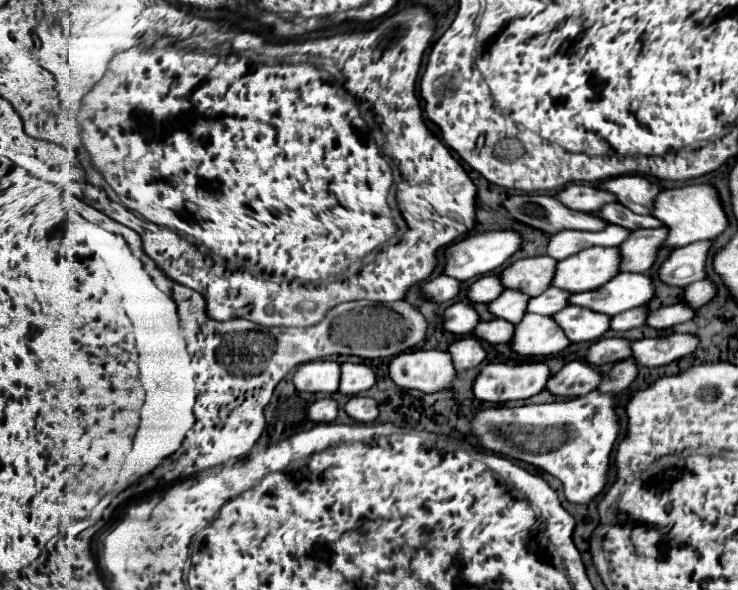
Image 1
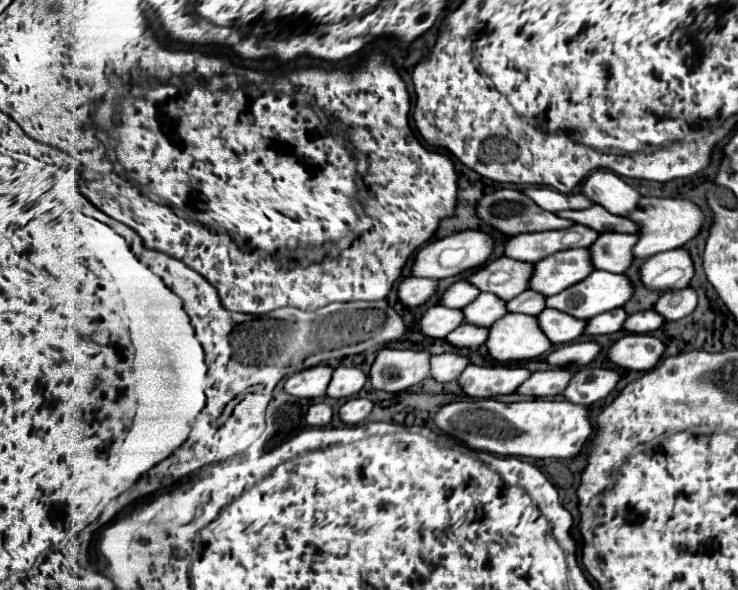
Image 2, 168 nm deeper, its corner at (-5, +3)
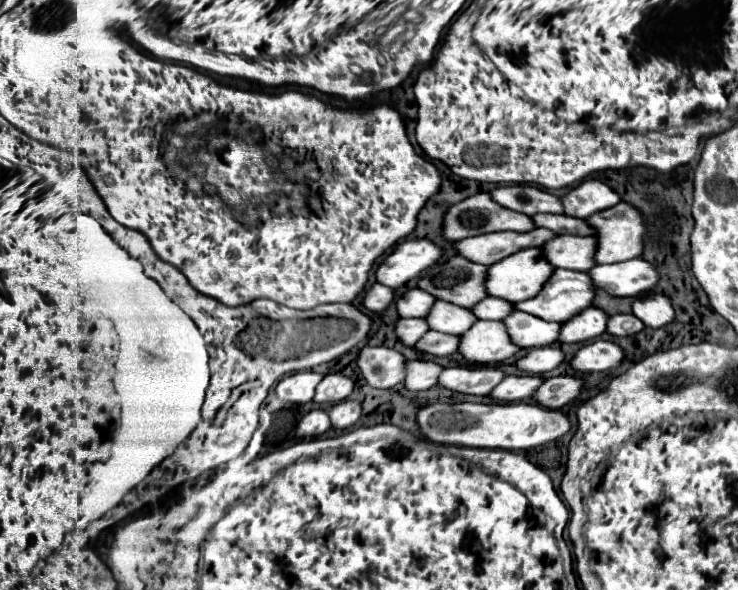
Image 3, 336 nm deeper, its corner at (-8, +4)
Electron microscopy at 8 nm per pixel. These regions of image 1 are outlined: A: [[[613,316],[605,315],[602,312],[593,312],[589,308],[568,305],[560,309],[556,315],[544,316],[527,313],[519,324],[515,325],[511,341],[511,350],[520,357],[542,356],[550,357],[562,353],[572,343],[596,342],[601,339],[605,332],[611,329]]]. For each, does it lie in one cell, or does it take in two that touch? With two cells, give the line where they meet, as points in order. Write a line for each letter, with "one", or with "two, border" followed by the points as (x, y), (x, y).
A: two, border (552, 316), (561, 329), (572, 342)

